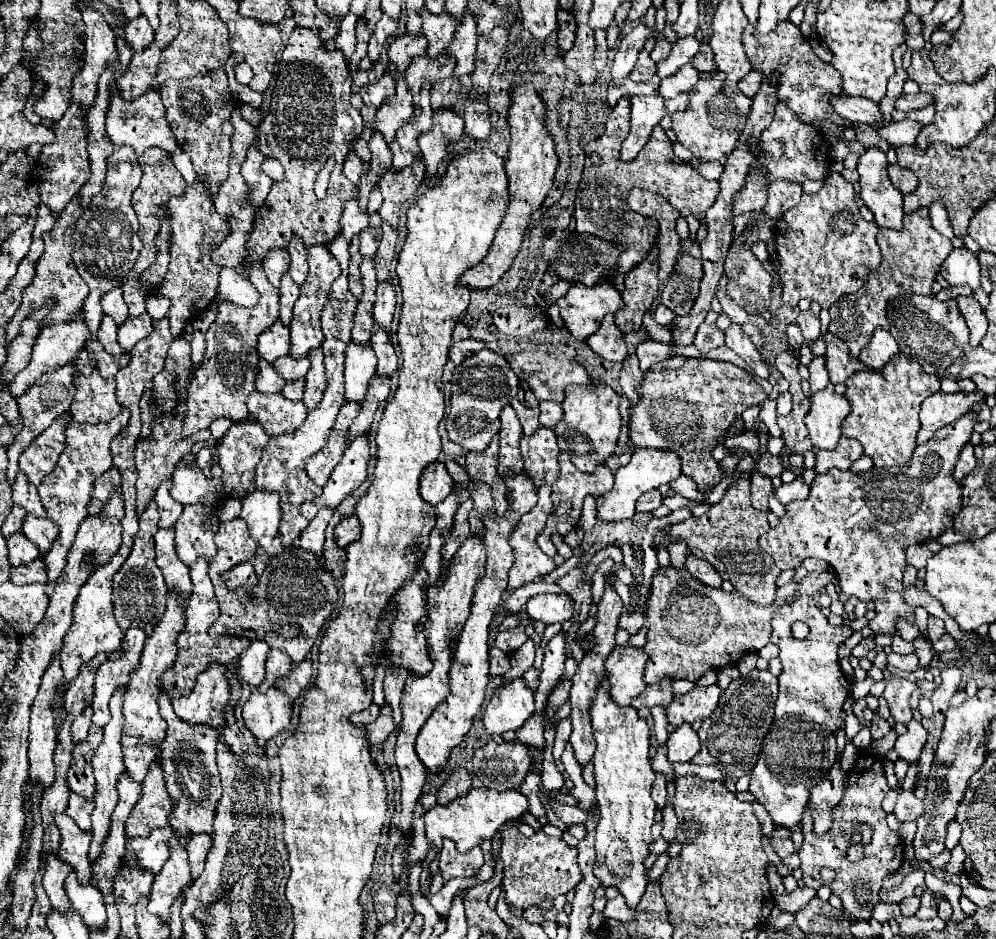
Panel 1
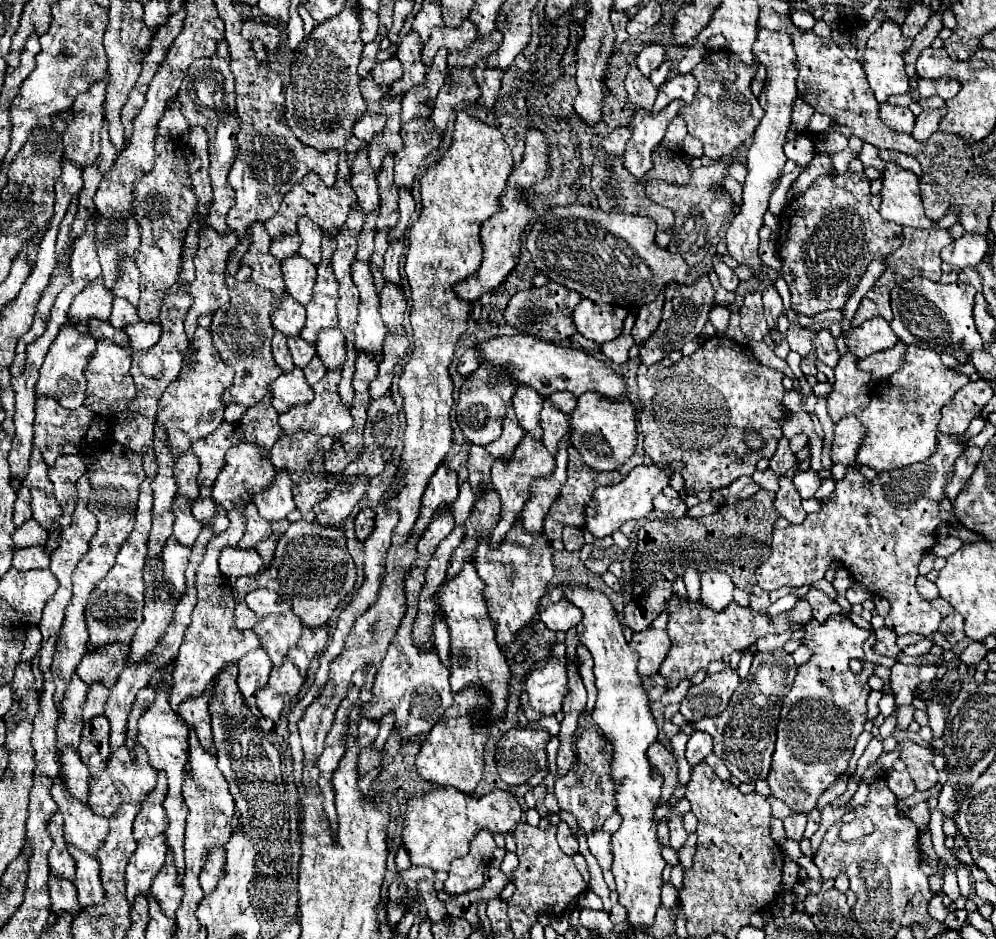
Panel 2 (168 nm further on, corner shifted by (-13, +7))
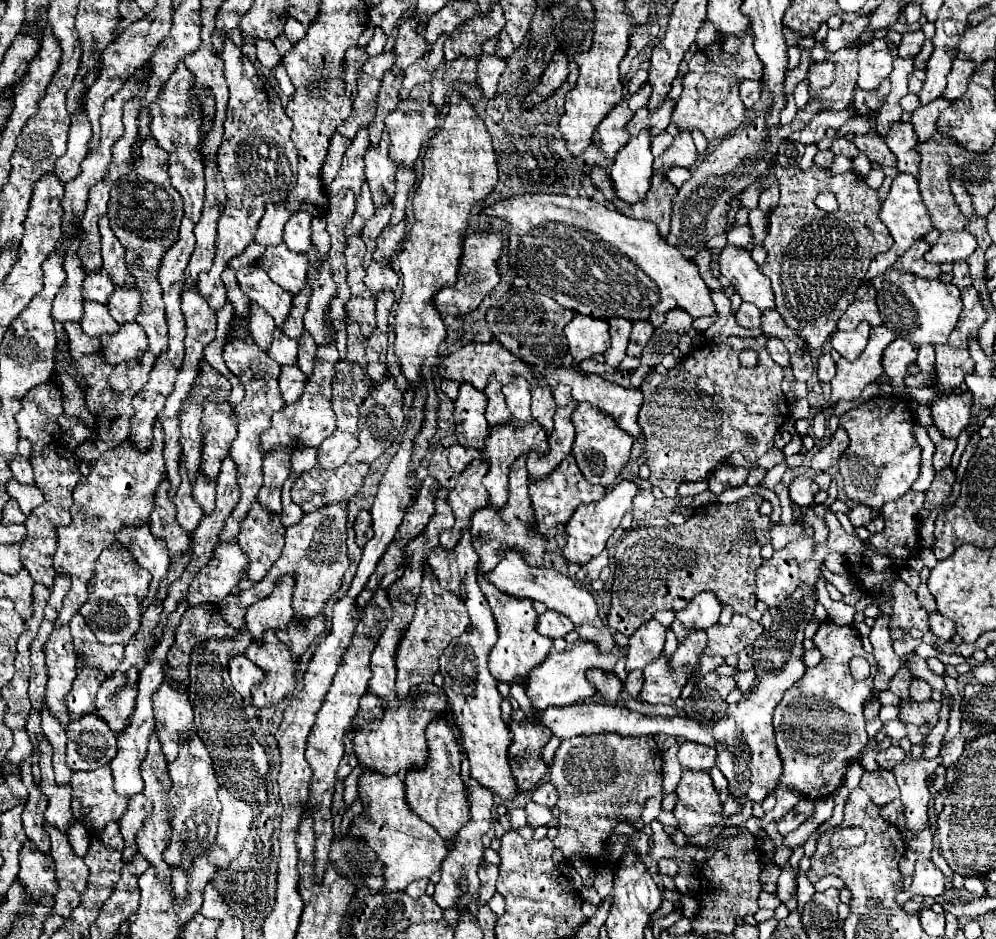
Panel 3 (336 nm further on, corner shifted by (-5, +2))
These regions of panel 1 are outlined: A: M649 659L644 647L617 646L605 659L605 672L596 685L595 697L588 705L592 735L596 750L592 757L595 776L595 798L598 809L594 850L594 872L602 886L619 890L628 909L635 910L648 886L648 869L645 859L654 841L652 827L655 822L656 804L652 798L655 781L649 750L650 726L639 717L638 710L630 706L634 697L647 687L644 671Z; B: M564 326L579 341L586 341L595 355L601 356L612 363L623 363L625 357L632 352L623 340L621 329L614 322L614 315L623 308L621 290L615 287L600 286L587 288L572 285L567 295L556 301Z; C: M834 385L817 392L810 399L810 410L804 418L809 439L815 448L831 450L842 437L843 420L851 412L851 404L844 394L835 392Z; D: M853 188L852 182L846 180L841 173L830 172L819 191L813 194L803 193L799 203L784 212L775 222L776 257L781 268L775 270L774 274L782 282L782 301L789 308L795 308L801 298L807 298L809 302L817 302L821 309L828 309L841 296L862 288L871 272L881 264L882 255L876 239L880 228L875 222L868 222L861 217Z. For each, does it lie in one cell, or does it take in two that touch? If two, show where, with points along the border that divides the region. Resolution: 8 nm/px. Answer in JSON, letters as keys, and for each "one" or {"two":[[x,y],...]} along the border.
{"A":{"two":[[603,673],[609,679],[611,698],[621,705],[629,705]]},"B":{"two":[[613,315],[607,314],[594,333],[585,340]]},"C":"one","D":"one"}

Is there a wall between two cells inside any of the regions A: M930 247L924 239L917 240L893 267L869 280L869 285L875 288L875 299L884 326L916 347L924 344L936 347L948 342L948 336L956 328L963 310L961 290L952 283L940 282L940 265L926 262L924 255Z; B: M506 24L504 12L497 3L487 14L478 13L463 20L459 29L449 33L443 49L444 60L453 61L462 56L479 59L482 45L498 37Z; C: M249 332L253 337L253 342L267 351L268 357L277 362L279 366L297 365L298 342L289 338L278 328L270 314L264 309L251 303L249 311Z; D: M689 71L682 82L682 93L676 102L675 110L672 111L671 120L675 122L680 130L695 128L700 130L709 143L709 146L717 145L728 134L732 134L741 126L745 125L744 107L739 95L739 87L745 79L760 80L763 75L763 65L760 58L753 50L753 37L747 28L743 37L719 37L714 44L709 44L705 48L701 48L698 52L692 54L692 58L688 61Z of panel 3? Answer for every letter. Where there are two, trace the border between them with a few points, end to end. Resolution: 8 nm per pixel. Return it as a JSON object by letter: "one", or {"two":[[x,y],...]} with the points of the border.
{"A":{"two":[[892,267],[915,273],[921,277],[937,278]]},"B":"one","C":{"two":[[276,326],[271,339],[267,351]]},"D":"one"}

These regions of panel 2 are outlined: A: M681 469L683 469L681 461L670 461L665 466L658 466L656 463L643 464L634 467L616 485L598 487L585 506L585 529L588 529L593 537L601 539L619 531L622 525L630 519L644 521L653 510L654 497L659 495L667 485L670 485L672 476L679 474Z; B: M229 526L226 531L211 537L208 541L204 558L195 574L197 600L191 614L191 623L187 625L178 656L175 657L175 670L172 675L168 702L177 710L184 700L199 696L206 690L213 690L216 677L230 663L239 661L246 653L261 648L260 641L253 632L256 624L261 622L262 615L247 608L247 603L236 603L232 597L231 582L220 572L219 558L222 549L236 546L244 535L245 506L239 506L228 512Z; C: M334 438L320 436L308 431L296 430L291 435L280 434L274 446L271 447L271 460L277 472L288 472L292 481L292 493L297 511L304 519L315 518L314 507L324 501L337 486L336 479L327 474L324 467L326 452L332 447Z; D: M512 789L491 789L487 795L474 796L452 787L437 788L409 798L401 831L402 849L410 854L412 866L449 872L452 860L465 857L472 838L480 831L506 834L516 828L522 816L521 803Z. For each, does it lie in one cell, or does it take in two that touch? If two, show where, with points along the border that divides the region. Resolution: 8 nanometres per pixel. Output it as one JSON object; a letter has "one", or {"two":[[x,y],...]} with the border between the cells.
{"A":"one","B":{"two":[[234,610],[234,627],[240,631],[252,630]]},"C":"one","D":"one"}

